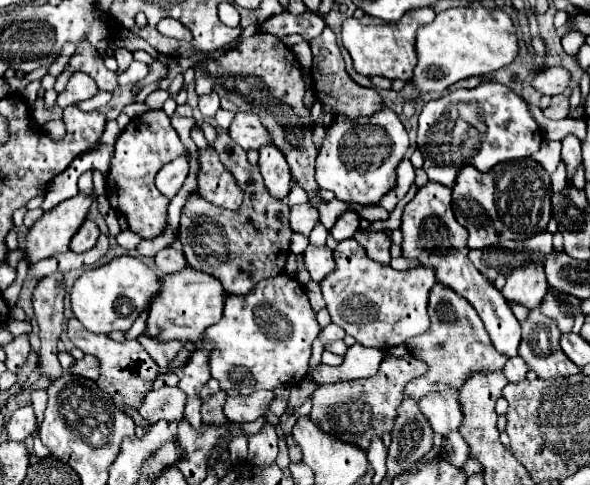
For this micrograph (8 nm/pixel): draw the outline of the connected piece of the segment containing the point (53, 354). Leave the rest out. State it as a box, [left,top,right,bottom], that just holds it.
[33,273,65,381]

